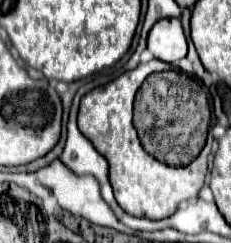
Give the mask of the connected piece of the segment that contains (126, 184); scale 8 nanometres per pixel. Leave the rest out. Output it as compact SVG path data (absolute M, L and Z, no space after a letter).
M149 61L139 63L133 71L123 73L115 81L107 83L105 87L93 89L81 99L77 125L79 131L93 143L93 147L107 159L109 163L109 181L115 193L115 199L123 211L127 211L133 217L147 217L147 219L165 219L175 213L177 205L185 199L193 199L199 189L205 183L207 173L207 155L209 147L201 151L189 165L183 167L169 167L165 163L159 163L155 157L145 153L145 149L139 143L139 137L133 129L131 117L133 117L133 97L147 75L153 71L171 69L171 65L163 61Z

